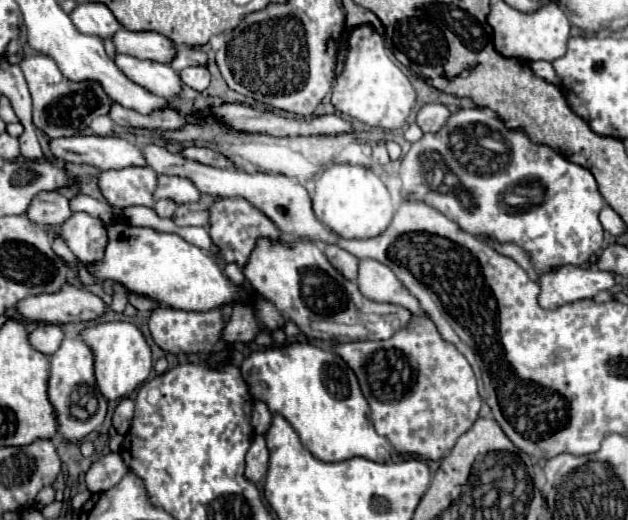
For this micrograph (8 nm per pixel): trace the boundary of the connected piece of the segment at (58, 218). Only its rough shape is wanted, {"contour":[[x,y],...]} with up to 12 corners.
{"contour":[[41,191],[27,217],[37,225],[61,225],[73,211],[57,191]]}

